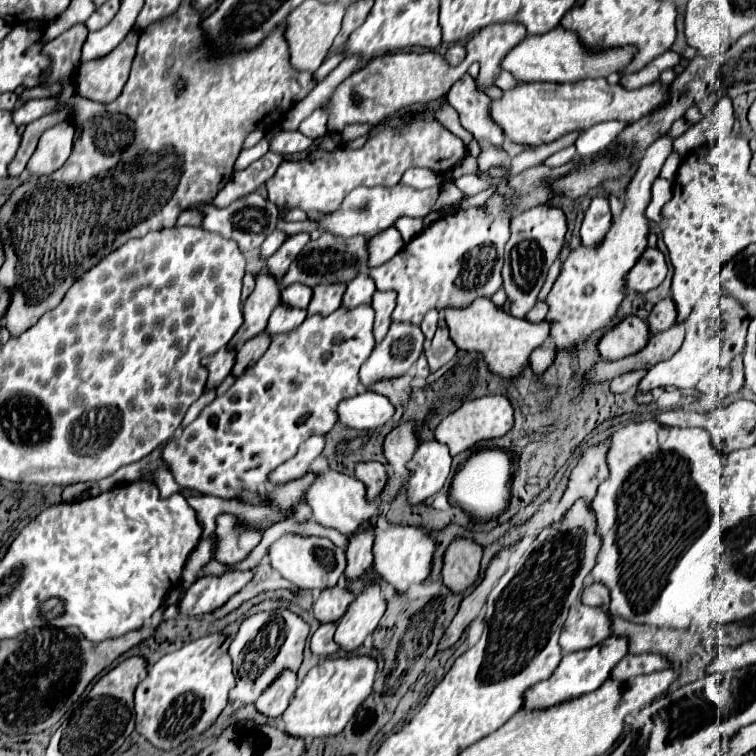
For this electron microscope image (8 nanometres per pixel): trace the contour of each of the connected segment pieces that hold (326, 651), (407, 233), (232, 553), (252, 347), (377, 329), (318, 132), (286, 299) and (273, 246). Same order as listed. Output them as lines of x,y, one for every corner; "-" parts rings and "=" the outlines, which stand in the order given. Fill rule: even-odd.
323,624
317,628
317,632
311,636
309,648
315,656
325,658
331,654
337,654
339,646
333,642
333,632
335,632
335,624
=
401,217
396,221
395,227
399,230
405,244
408,244
422,231
423,218
=
223,514
217,518
217,538
215,560
233,566
245,560
261,542
261,532
251,526
237,526
237,518
233,514
=
261,332
257,334
253,340
245,342
243,348
237,352
237,360
235,360
235,366
233,366
233,376
241,376
249,366
253,366
269,348
271,344
271,336
267,332
=
377,290
373,294
373,298
371,298
371,308
375,310
373,336
375,336
377,344
385,338
385,334
387,334
387,330
391,326
391,312
395,308
395,298
397,298
397,294
393,290
389,290
389,292
379,292
=
323,110
313,112
311,116
307,116
307,118
299,124
297,130
299,130
301,134
313,138
313,140
325,136
325,134
327,134
327,114
325,114
=
291,284
291,286
283,288
281,302
291,308
307,308
311,296
313,296
313,290
305,288
305,284
=
279,230
271,232
271,234
265,238
265,244
261,244
259,258
261,258
261,260
267,260
267,258
285,242
285,238
287,238
287,234
283,234
283,232
279,232

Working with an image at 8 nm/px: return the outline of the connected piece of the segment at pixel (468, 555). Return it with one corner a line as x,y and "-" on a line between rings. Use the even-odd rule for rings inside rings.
465,538
455,540
445,554
445,564
441,572
443,584
453,594
463,594
465,590
469,590
479,578
481,556
483,556
483,548
473,540
465,540

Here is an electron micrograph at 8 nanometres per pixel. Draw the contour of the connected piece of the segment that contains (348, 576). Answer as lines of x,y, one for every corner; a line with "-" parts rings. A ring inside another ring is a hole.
361,530
361,534
349,538
349,548
347,548
347,570
345,570
345,580
353,582
361,578
373,564
373,536
367,530

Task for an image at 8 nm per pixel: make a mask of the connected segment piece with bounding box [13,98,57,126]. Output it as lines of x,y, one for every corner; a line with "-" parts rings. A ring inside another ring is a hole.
29,100
19,110
13,110
13,122
21,126
45,116
45,112
57,112
57,100

